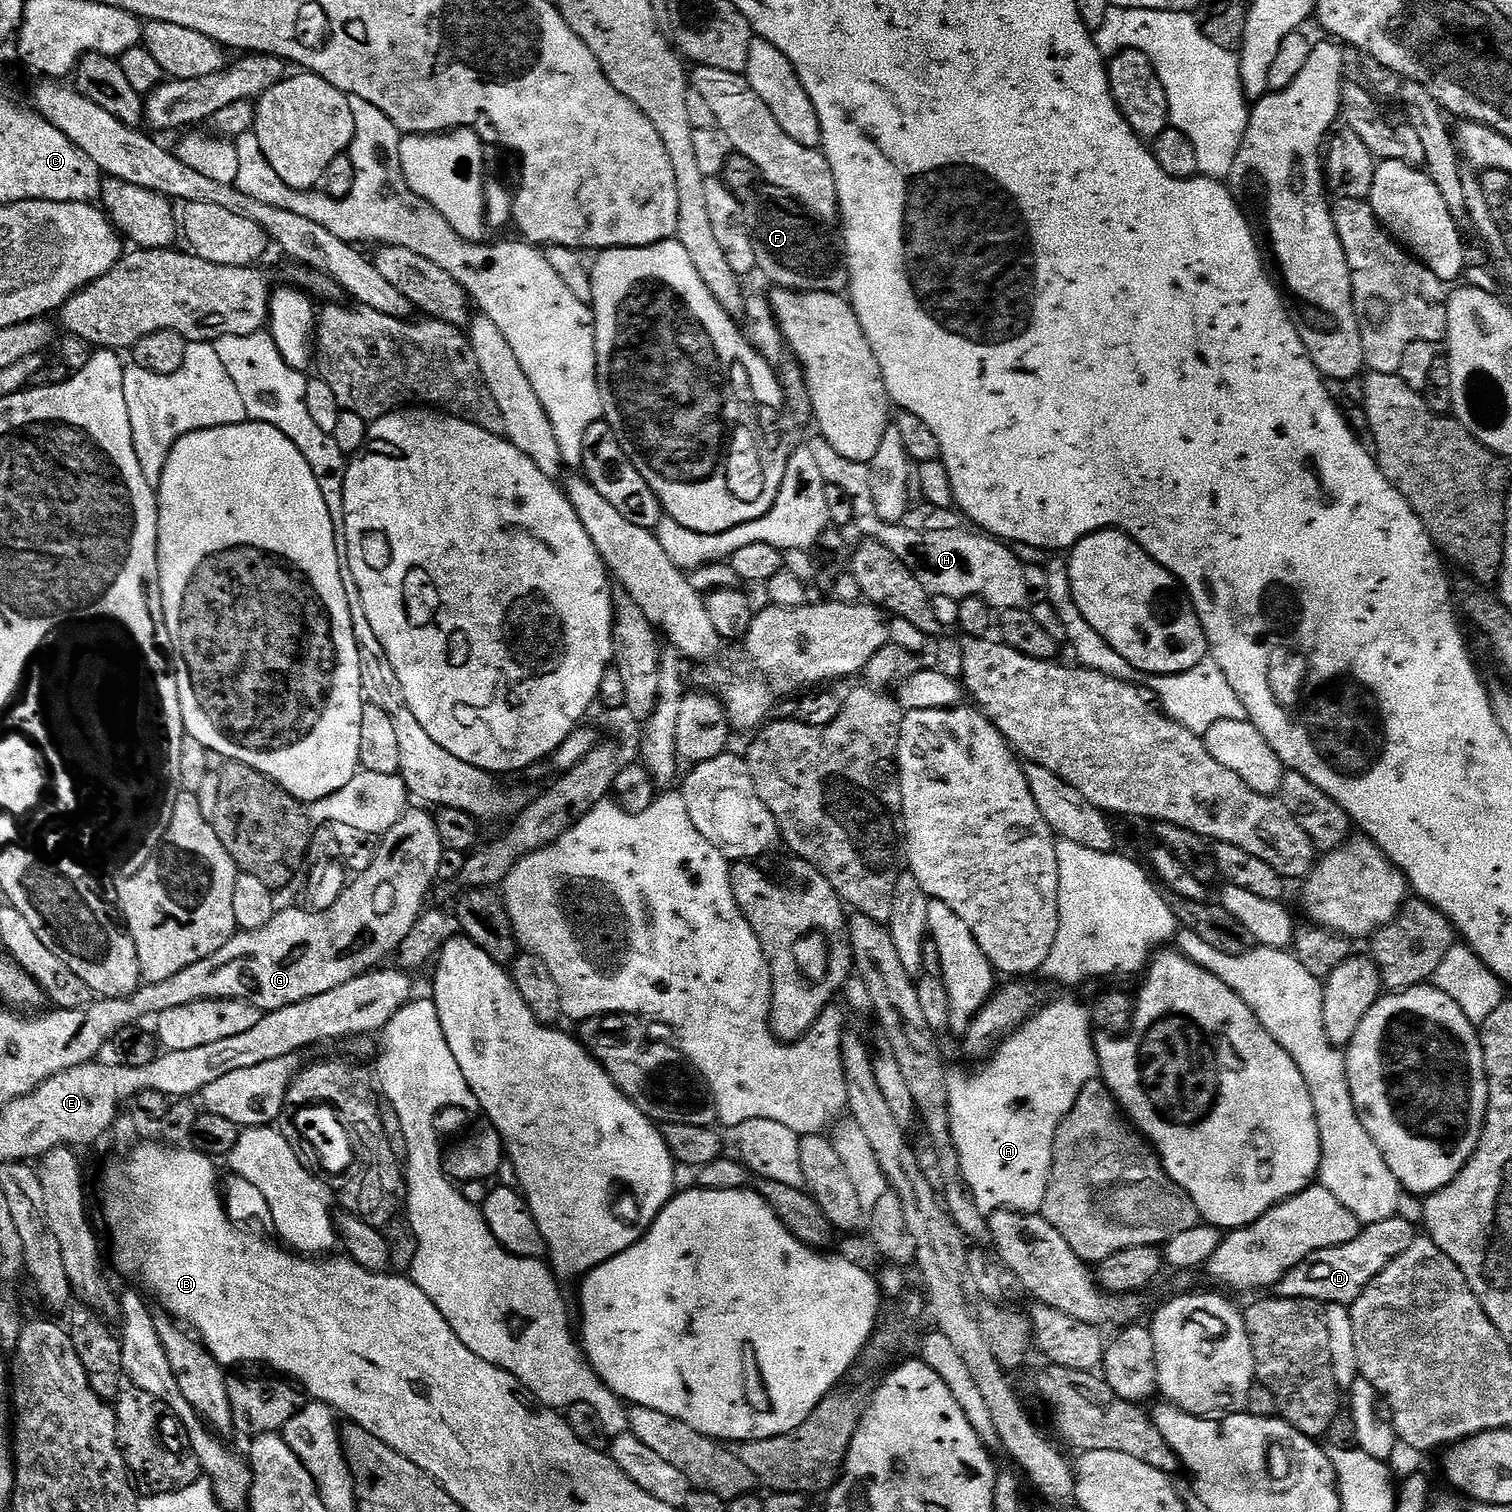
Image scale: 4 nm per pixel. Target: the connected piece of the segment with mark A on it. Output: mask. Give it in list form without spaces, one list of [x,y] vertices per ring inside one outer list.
[[[1054,1000],[1045,1003],[1011,1036],[1005,1036],[981,1072],[967,1076],[964,1072],[953,1071],[948,1078],[952,1141],[962,1157],[960,1168],[964,1172],[964,1181],[974,1194],[974,1202],[978,1202],[985,1214],[994,1213],[1000,1208],[1040,1212],[1052,1173],[1052,1143],[1058,1126],[1074,1106],[1082,1086],[1097,1079],[1100,1070],[1094,1021],[1089,1009],[1084,1009],[1076,1000]]]

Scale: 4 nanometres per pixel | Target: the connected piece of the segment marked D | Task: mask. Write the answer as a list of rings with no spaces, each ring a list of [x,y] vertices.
[[[1403,1215],[1391,1216],[1386,1222],[1369,1224],[1361,1227],[1358,1238],[1346,1242],[1342,1246],[1323,1248],[1310,1254],[1298,1266],[1294,1266],[1276,1285],[1275,1295],[1286,1298],[1302,1298],[1315,1300],[1321,1306],[1329,1304],[1353,1305],[1366,1289],[1398,1258],[1398,1254],[1410,1250],[1410,1246],[1418,1239],[1418,1228],[1408,1220],[1403,1220]]]

